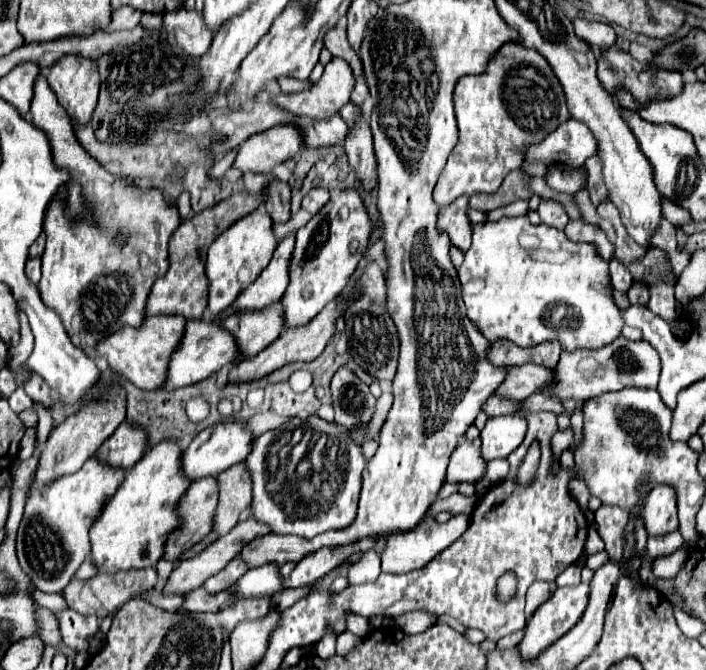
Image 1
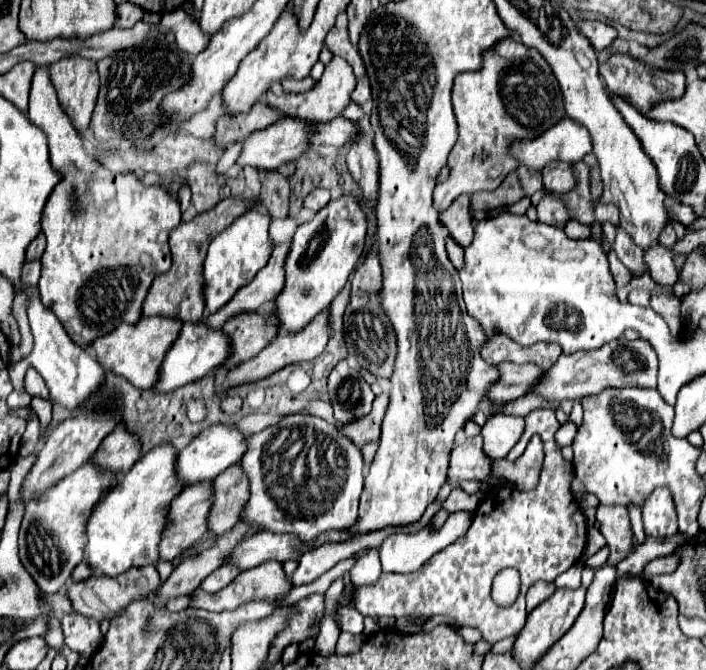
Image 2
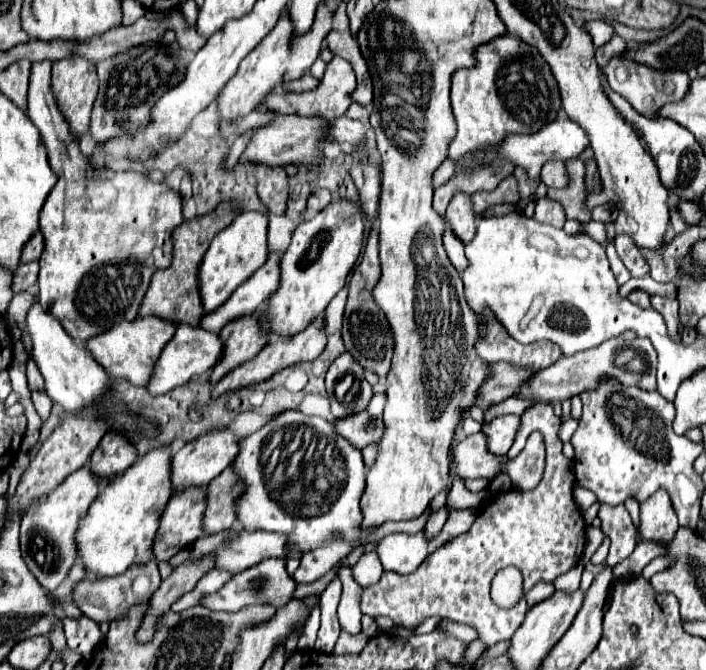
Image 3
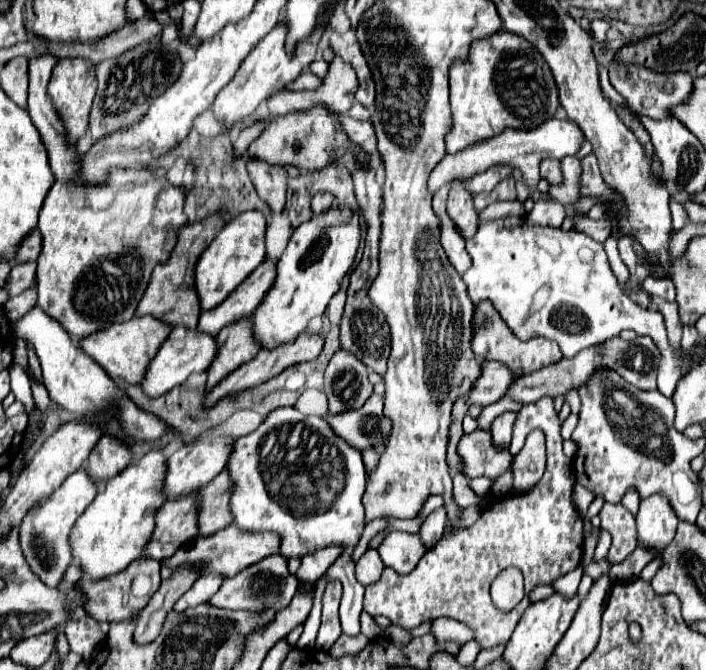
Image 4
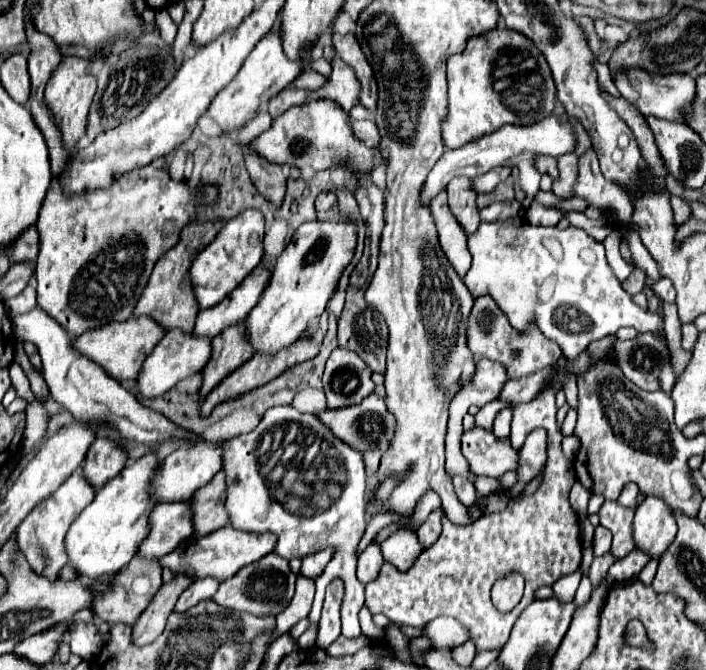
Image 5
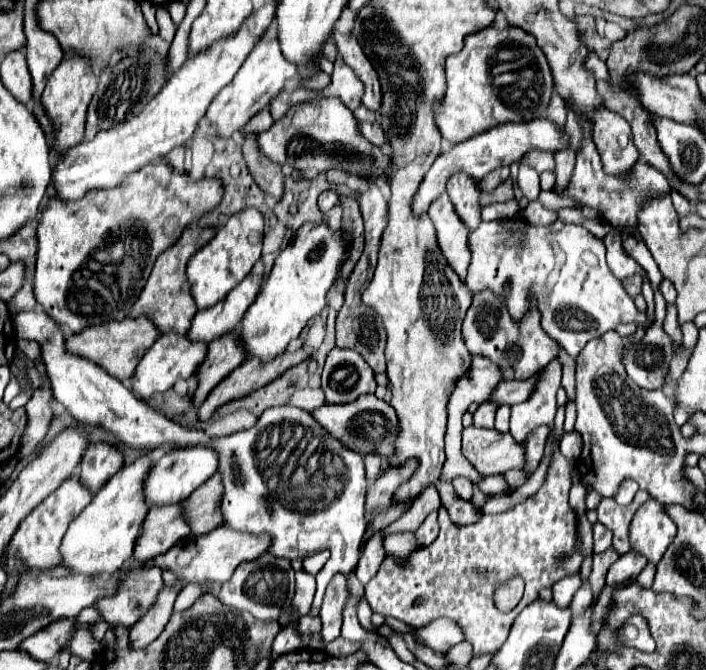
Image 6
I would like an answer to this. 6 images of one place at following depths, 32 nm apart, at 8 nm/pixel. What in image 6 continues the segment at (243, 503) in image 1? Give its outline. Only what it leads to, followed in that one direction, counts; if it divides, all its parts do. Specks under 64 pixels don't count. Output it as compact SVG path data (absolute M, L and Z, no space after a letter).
M214 474L210 476L210 480L198 486L186 500L180 502L180 506L184 508L184 518L194 536L208 534L210 530L222 524L218 488L222 492L220 474Z

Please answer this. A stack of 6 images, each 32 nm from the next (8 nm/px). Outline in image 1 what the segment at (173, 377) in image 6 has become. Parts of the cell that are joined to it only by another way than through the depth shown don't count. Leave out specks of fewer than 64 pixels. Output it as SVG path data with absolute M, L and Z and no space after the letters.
M190 320L190 322L186 322L184 336L182 336L180 344L170 354L170 360L166 366L166 380L160 388L162 390L176 390L176 388L182 388L188 384L196 384L204 378L208 378L210 374L218 372L224 364L234 362L236 358L238 358L236 342L222 326L216 326L216 324L204 322L204 320Z

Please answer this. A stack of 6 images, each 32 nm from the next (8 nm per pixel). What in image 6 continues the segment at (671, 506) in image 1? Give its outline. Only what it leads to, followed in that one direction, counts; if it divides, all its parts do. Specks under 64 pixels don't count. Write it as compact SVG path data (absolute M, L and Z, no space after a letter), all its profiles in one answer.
M652 498L638 508L630 524L630 546L634 552L642 554L652 564L658 564L674 536L676 524L668 518L658 500Z

